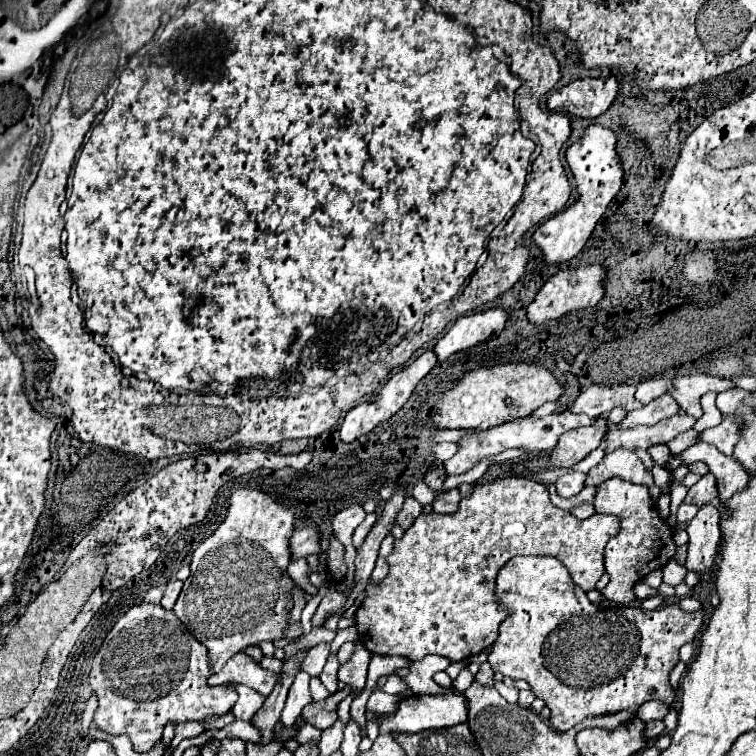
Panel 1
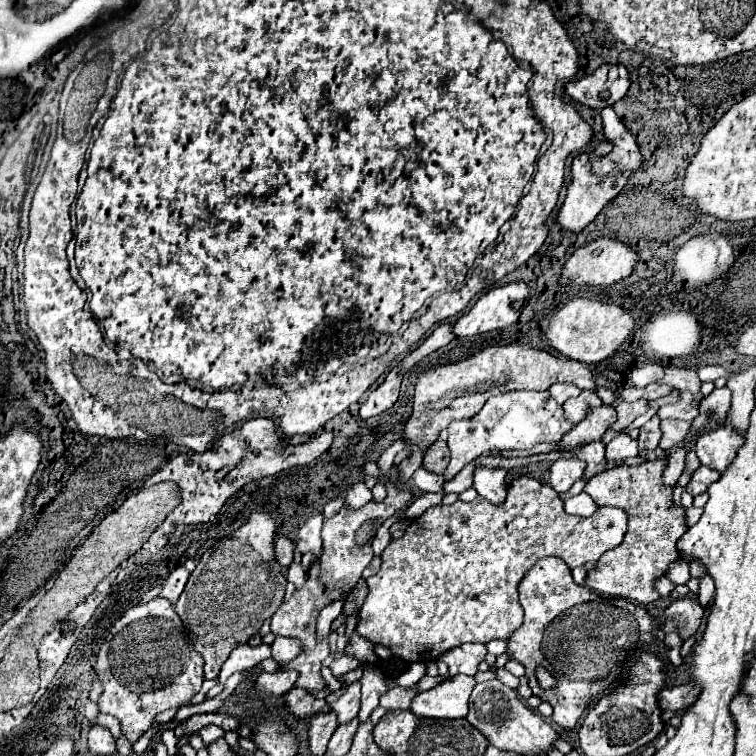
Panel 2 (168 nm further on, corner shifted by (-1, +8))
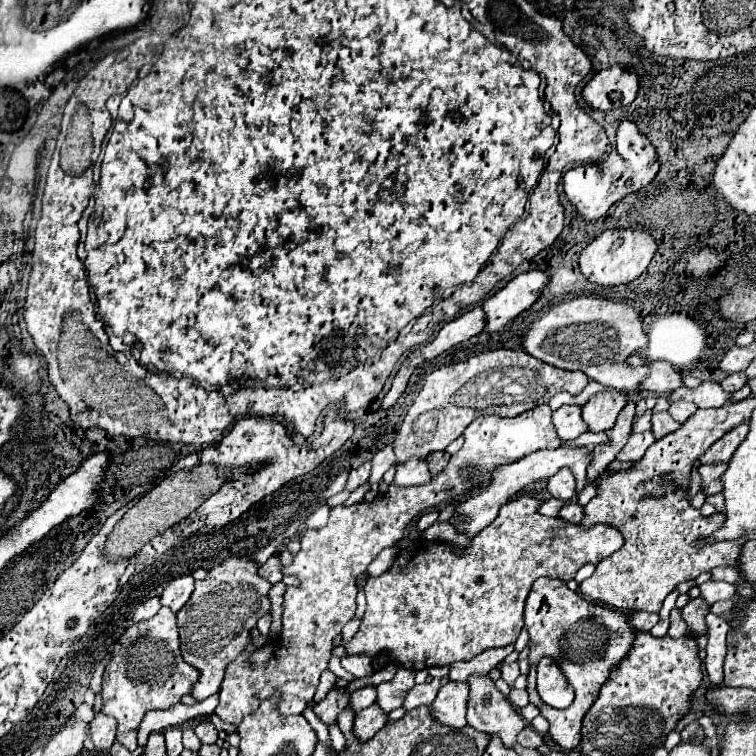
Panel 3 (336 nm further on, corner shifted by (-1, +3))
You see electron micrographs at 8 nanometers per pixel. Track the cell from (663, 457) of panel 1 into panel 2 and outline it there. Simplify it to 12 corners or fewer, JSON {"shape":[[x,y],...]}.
{"shape":[[652,417],[640,427],[638,449],[656,449],[662,439],[660,421]]}

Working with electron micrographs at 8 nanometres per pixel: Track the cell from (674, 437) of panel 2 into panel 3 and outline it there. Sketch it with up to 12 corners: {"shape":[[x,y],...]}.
{"shape":[[668,412],[652,414],[652,432],[658,440],[678,428]]}

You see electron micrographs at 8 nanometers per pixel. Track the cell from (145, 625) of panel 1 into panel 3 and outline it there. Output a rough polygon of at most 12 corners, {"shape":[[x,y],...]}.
{"shape":[[176,614],[120,636],[102,682],[116,740],[136,750],[152,708],[172,708],[200,672],[182,660]]}

